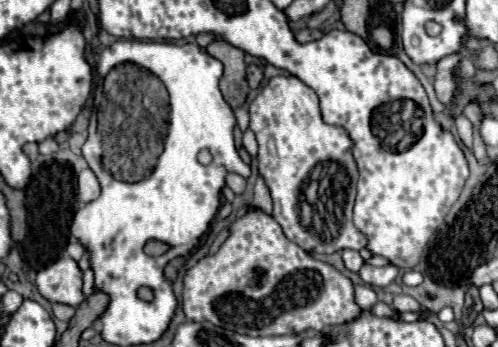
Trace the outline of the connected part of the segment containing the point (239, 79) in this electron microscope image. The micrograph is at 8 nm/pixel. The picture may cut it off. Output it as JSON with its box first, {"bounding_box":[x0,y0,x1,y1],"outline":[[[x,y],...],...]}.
{"bounding_box":[206,44,248,108],"outline":[[[208,44],[206,52],[214,56],[216,60],[222,62],[222,56],[232,58],[232,64],[224,64],[224,76],[220,82],[220,90],[224,94],[224,100],[232,106],[238,108],[246,102],[248,98],[248,82],[246,82],[246,64],[244,64],[244,52],[236,46],[232,48],[210,48],[210,46],[222,46],[222,44]]]}

